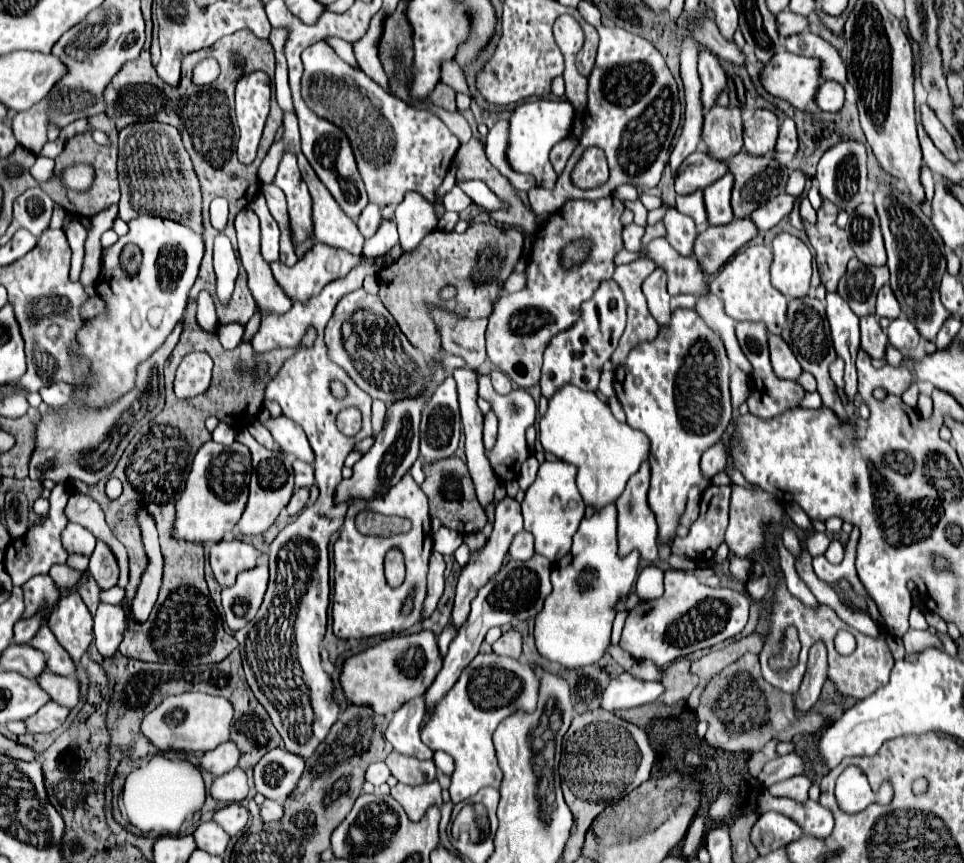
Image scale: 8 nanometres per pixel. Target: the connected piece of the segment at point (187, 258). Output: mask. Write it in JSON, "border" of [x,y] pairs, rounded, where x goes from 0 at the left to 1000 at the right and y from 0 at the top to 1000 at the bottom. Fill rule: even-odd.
{"border":[[[143,250],[133,257],[133,264],[135,269],[131,273],[127,273],[118,285],[106,290],[106,311],[100,324],[100,338],[108,348],[110,359],[83,378],[79,387],[81,399],[73,406],[79,417],[85,415],[85,419],[91,419],[91,433],[81,445],[58,443],[44,450],[41,459],[52,477],[60,480],[68,475],[68,470],[77,466],[79,452],[85,452],[87,457],[81,466],[87,475],[108,475],[133,457],[141,443],[141,426],[170,399],[191,364],[195,338],[205,320],[212,294],[207,271],[187,257],[164,250]],[[133,280],[143,283],[149,294],[147,311],[139,322],[131,322],[122,306],[124,292]]]}

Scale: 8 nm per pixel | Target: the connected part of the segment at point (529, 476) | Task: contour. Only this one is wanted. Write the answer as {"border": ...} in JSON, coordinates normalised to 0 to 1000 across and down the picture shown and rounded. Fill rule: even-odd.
{"border":[[[550,528],[541,538],[541,545],[539,545],[539,552],[537,552],[537,559],[539,559],[541,568],[546,568],[556,556],[556,547],[558,547],[558,533],[554,528]]]}

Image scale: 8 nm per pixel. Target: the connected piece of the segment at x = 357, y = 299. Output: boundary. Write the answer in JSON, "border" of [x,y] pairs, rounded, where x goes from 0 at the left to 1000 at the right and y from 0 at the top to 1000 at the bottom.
{"border":[[[378,334],[353,345],[342,373],[336,380],[336,399],[340,403],[340,415],[353,422],[380,457],[396,463],[398,468],[421,461],[423,457],[434,457],[442,443],[446,443],[446,452],[442,457],[448,459],[450,447],[454,447],[454,443],[463,436],[463,431],[454,429],[454,424],[450,431],[446,429],[442,413],[434,410],[429,401],[425,401],[392,343],[382,341]]]}

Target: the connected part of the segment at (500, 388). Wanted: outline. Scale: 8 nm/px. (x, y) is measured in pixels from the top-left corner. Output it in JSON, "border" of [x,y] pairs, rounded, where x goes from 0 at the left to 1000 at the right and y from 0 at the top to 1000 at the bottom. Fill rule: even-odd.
{"border":[[[510,429],[508,431],[508,438],[510,438],[510,447],[512,447],[515,454],[527,457],[531,452],[531,440],[521,429]]]}

